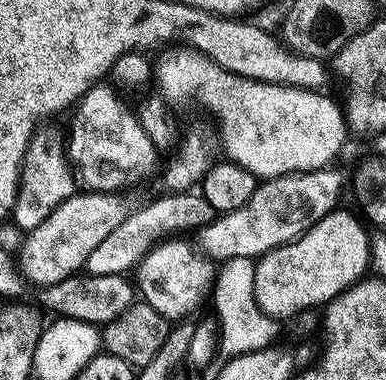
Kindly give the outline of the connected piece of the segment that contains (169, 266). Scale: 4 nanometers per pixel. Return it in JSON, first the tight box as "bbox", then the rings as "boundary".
{"bbox":[137,239,217,323],"boundary":[[[164,239],[155,245],[143,257],[137,266],[139,281],[137,280],[137,289],[141,294],[142,300],[157,310],[162,317],[166,317],[172,323],[178,323],[182,317],[187,317],[190,313],[195,313],[203,305],[203,300],[208,300],[212,292],[217,276],[217,265],[207,253],[195,250],[187,241],[183,239]]]}

